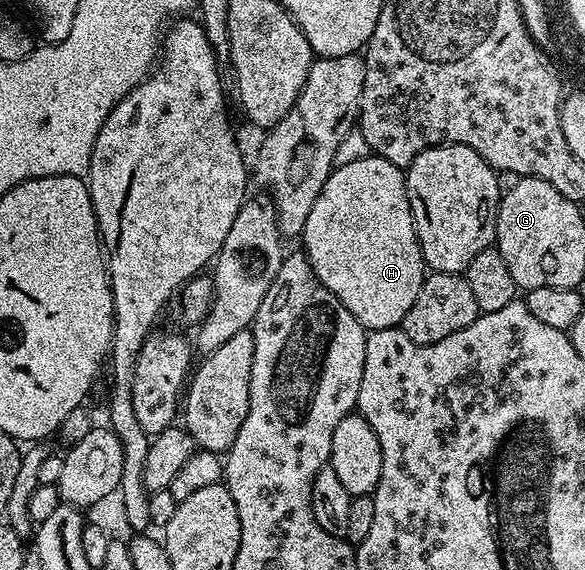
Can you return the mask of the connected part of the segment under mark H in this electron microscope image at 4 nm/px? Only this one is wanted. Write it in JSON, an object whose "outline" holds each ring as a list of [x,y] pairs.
{"outline":[[[365,156],[347,165],[339,164],[330,174],[320,195],[316,195],[316,203],[312,203],[312,211],[308,211],[308,223],[304,223],[300,234],[300,249],[306,254],[316,279],[352,311],[363,329],[392,329],[401,326],[408,307],[420,295],[424,276],[422,248],[414,230],[403,166],[388,163],[383,157]]]}

